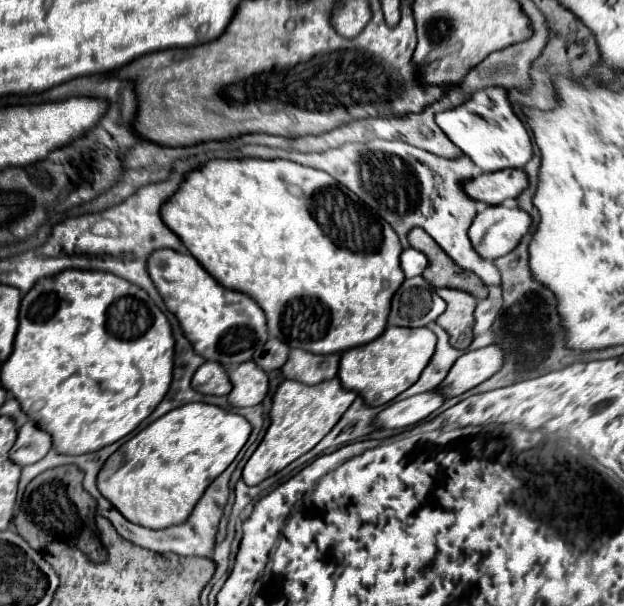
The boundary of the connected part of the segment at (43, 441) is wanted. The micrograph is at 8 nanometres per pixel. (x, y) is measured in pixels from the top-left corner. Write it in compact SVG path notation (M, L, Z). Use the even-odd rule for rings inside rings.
M26 421L18 429L18 439L16 439L14 447L10 449L10 459L16 465L26 467L26 465L32 465L32 463L40 461L42 457L46 457L50 447L52 447L50 435L42 429L38 429L32 421Z

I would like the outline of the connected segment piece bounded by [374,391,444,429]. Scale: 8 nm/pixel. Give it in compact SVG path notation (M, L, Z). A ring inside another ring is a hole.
M436 391L420 393L410 399L388 405L380 411L378 419L374 419L376 429L406 429L426 419L432 411L436 411L444 403L444 397Z

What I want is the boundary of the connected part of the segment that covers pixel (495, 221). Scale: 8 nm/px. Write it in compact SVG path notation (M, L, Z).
M490 205L474 217L468 237L482 259L494 261L518 245L530 221L530 215L516 205Z

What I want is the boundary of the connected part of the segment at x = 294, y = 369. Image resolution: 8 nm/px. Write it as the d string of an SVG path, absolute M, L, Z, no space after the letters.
M292 349L290 361L282 367L286 379L294 379L306 385L316 385L320 381L332 379L338 373L340 355L314 355L304 349Z

